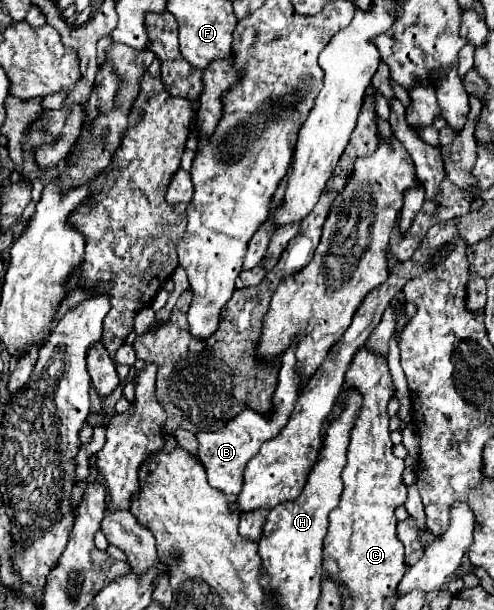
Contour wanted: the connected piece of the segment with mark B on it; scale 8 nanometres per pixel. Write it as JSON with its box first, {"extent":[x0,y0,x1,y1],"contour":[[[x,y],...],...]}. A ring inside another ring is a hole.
{"extent":[197,344,303,496],"contour":[[[293,344],[289,348],[289,356],[281,358],[277,388],[273,392],[273,412],[269,412],[269,416],[261,416],[261,412],[253,412],[253,408],[245,408],[245,412],[241,412],[241,416],[235,416],[217,432],[199,432],[197,434],[197,440],[199,440],[197,454],[207,470],[207,480],[213,488],[217,488],[225,494],[237,496],[237,492],[241,492],[241,472],[245,470],[245,464],[257,454],[257,450],[261,448],[263,442],[277,436],[277,432],[281,432],[281,428],[287,424],[287,420],[297,404],[299,388],[303,384],[303,376],[299,376],[299,372],[297,372],[295,350],[297,350],[297,346]]]}

